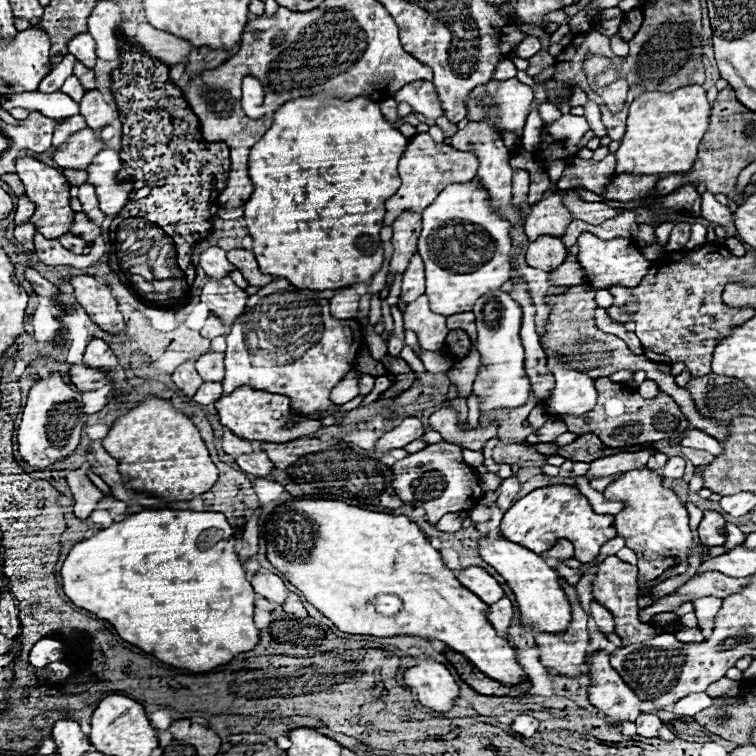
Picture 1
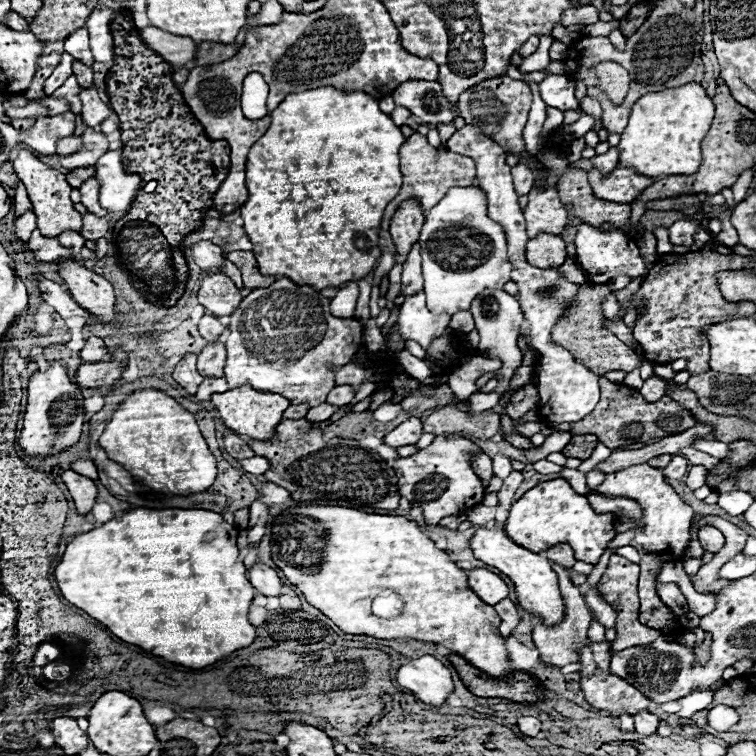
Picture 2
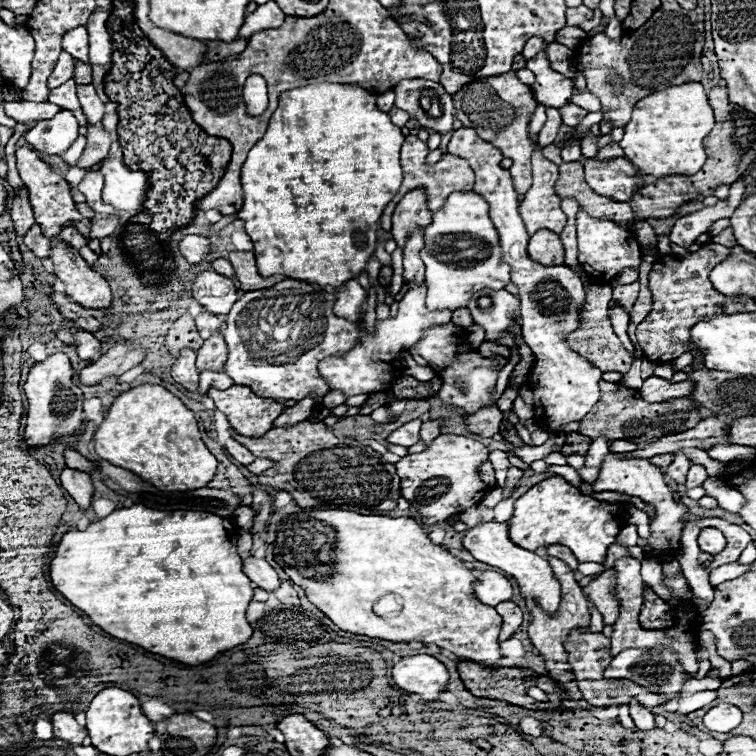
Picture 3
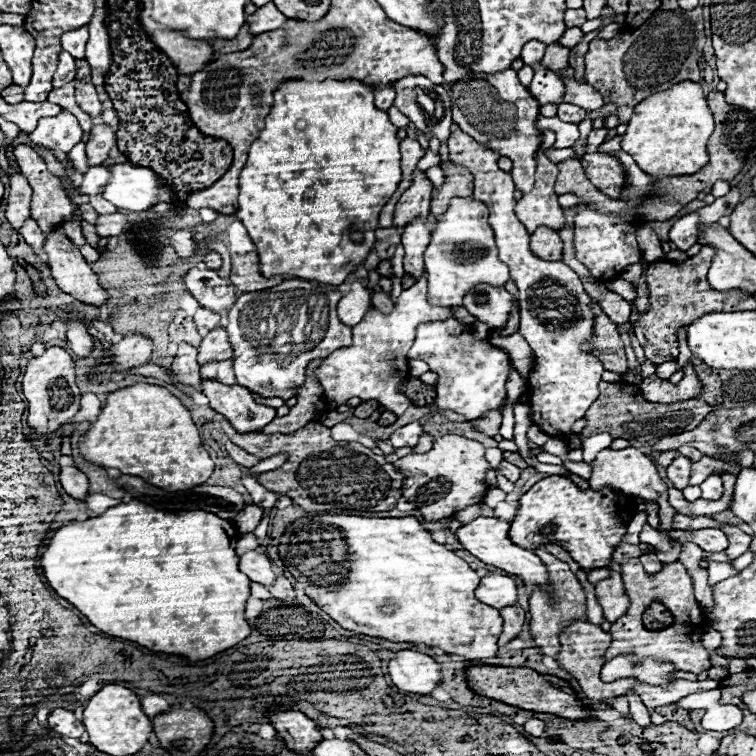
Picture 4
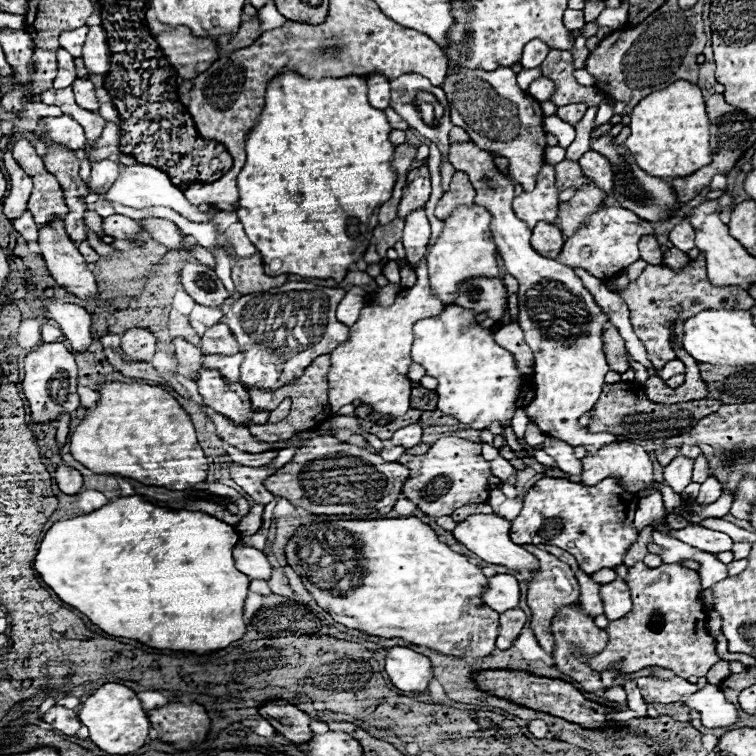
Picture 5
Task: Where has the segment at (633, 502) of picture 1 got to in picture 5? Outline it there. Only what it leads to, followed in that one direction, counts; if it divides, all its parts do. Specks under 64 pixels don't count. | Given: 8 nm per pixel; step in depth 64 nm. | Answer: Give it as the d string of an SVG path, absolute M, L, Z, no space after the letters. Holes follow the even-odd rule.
M622 442L622 444L606 444L602 446L594 456L588 456L588 458L582 458L582 466L584 466L584 474L582 474L582 482L586 486L594 486L594 484L600 484L602 480L606 480L606 476L614 476L618 480L622 480L624 488L628 492L634 492L638 494L640 498L648 496L648 494L654 494L654 492L660 492L656 488L656 480L654 480L654 468L652 468L652 460L650 456L644 452L642 446L638 444L632 444L632 442Z

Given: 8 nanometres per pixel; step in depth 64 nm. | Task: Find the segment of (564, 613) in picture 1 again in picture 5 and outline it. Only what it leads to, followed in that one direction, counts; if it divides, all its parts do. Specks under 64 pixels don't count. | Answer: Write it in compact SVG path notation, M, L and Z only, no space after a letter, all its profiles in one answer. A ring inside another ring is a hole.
M472 514L464 522L458 522L458 526L452 530L452 534L460 544L464 544L470 552L480 556L488 564L506 566L508 570L516 570L516 572L522 572L522 570L526 570L530 574L538 572L538 558L510 540L510 526L512 526L512 522L508 522L506 518L500 518L496 514Z

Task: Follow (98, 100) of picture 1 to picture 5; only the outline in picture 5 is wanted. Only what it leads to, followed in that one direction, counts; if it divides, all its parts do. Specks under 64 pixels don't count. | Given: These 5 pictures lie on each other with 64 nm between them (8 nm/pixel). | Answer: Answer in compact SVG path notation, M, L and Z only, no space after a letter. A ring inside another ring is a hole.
M76 78L72 82L72 88L74 88L74 94L76 94L76 102L80 108L84 110L90 110L90 112L98 112L98 100L96 100L96 94L94 94L94 84L90 80L84 80L84 78Z

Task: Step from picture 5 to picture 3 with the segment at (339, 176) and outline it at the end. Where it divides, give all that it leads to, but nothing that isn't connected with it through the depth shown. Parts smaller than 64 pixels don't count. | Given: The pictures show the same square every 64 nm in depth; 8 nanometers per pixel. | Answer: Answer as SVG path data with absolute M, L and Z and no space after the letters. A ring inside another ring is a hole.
M322 82L322 84L282 92L280 104L268 122L266 134L252 146L252 150L248 152L248 158L244 162L244 168L242 168L244 204L238 212L238 218L244 220L244 228L254 242L254 256L256 256L258 272L262 276L282 274L282 276L302 280L308 284L318 284L318 286L326 286L326 284L342 286L346 280L352 280L358 274L362 274L368 266L368 260L374 256L374 250L376 250L376 230L380 228L380 216L382 216L386 204L394 198L394 192L398 192L398 188L402 184L402 168L400 168L402 142L404 142L404 136L402 136L400 128L390 122L390 116L386 112L378 110L376 96L362 90L360 86Z

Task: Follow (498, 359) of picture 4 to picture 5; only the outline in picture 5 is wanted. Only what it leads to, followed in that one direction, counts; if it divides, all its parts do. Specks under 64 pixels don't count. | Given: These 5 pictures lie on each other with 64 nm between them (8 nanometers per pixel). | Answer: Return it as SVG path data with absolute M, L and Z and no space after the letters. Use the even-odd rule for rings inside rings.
M450 304L450 306L444 308L444 312L442 312L440 316L436 316L436 318L424 318L424 320L416 322L416 324L414 324L412 360L418 362L418 364L422 364L422 366L426 368L426 374L428 374L428 376L434 376L434 378L438 380L438 388L436 388L436 394L438 394L438 408L440 408L444 414L450 414L450 416L458 418L462 424L468 424L472 430L484 430L484 428L488 428L488 426L490 426L492 422L496 422L496 420L504 426L508 420L514 418L514 412L516 412L516 398L518 398L518 388L520 388L524 376L518 372L518 368L516 368L516 364L514 364L514 356L512 356L508 350L504 350L502 346L494 344L494 330L492 330L492 328L482 328L482 326L474 320L474 314L472 314L470 310L460 308L460 306L456 306L456 304Z

